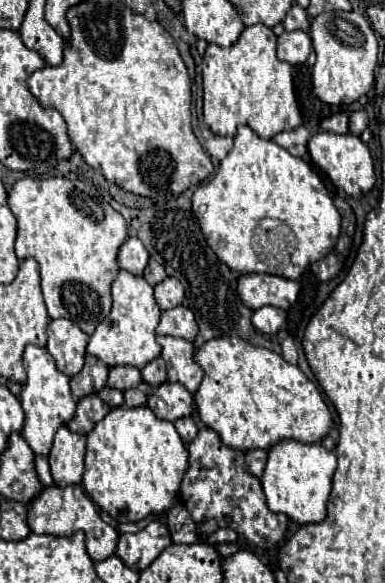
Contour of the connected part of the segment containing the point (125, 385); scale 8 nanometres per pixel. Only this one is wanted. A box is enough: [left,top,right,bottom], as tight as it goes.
[107,366,141,390]

